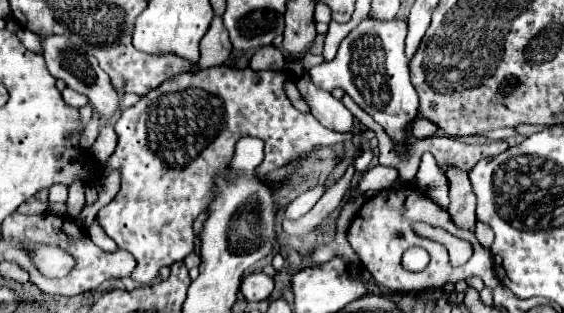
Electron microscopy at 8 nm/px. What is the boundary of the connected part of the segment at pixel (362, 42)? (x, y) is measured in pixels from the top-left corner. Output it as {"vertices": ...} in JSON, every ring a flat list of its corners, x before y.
{"vertices":[[367,18,339,44,333,62,309,70,315,86,327,92,335,88,345,90,345,94,349,94,355,104,359,104,377,124,381,124,401,160,407,158,409,126,419,112,419,98,411,86,409,66,405,62,405,36,407,24,403,20,375,22]]}

